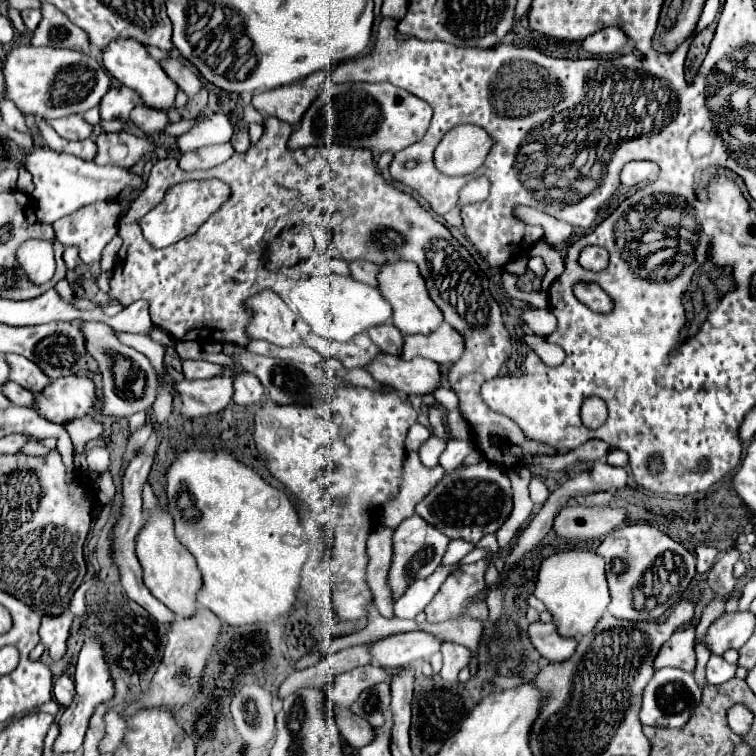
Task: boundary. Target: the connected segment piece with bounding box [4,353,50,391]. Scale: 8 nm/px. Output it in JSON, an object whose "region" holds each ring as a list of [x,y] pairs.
{"region":[[[8,353],[8,355],[4,355],[4,359],[8,359],[8,363],[10,363],[10,379],[16,381],[18,385],[22,385],[24,389],[42,391],[50,383],[50,379],[38,369],[38,365],[28,361],[26,357]]]}

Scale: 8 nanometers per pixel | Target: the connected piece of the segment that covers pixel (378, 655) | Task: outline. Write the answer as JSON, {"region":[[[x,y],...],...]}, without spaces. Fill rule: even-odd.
{"region":[[[408,631],[376,639],[370,643],[372,665],[394,669],[420,661],[428,661],[436,651],[440,651],[442,641],[426,631]]]}

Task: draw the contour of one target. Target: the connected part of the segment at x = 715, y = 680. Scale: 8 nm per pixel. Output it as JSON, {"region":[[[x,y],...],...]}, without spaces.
{"region":[[[710,655],[708,667],[706,667],[706,675],[708,675],[710,685],[722,685],[728,679],[732,679],[734,673],[736,673],[736,665],[730,665],[720,655]]]}

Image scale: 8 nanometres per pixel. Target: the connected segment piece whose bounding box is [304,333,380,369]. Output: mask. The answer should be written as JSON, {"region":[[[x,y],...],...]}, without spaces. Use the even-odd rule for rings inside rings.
{"region":[[[310,333],[304,339],[304,343],[308,347],[312,347],[314,351],[318,351],[322,357],[336,357],[336,359],[340,359],[346,369],[364,367],[380,353],[380,349],[372,343],[372,339],[366,333],[356,335],[356,339],[352,339],[352,343],[336,343],[336,341],[320,339],[318,335]]]}

